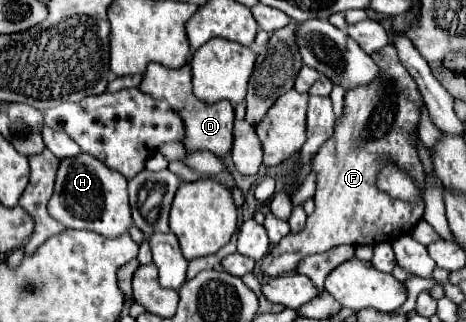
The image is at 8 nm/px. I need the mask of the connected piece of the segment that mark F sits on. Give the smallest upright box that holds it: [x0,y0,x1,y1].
[260,45,424,277]

